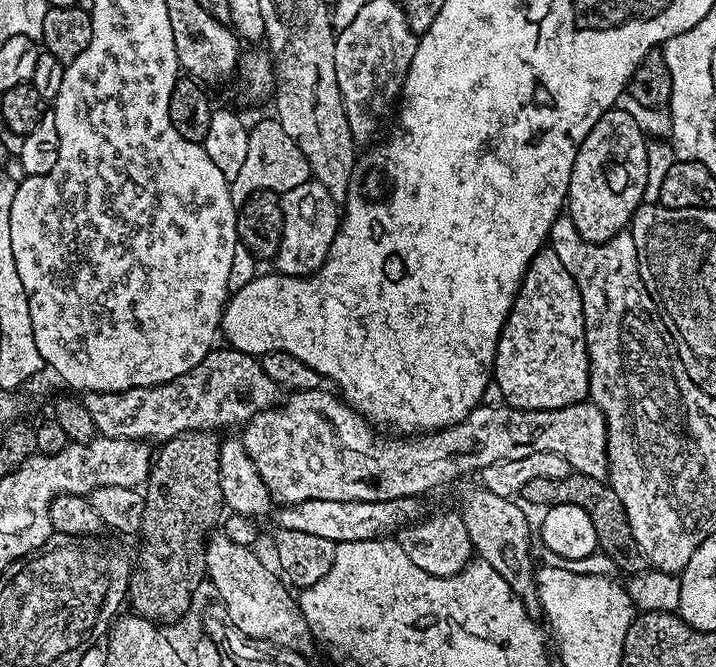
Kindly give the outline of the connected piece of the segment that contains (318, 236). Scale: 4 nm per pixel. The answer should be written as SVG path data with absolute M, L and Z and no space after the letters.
M314 178L286 190L280 196L282 242L274 257L275 271L281 276L312 276L326 262L330 246L340 229L342 208L337 200Z

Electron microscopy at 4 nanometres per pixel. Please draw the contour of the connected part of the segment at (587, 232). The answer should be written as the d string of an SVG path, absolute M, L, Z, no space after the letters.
M618 106L602 114L594 122L594 130L586 134L578 158L574 158L566 201L566 214L584 240L601 244L631 225L632 215L646 200L648 143L638 122Z

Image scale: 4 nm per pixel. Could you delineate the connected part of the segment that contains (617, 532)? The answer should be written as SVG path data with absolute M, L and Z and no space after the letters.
M572 471L566 478L535 478L526 483L519 495L523 503L537 504L540 510L554 506L582 506L586 514L590 514L590 522L594 522L594 534L599 551L608 555L615 562L617 569L624 574L635 574L641 571L642 557L640 549L634 542L634 534L630 530L630 522L626 518L626 510L614 494L611 483L598 478L587 477L586 474Z

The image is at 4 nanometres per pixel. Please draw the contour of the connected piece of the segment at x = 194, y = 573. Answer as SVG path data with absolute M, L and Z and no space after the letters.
M201 430L199 432L183 432L174 438L163 441L161 452L157 451L154 456L154 463L152 471L148 474L146 487L143 489L144 493L144 510L142 513L142 528L144 524L144 549L140 552L140 565L131 569L128 577L128 595L126 597L127 603L132 603L131 611L137 616L141 616L144 620L150 620L160 626L167 626L174 623L176 620L182 618L184 614L191 608L191 599L194 595L194 590L197 589L198 584L206 579L208 567L206 566L206 558L204 557L204 549L206 547L206 537L213 531L212 527L216 523L218 525L222 520L222 513L225 511L226 505L224 503L224 495L222 494L222 482L220 481L220 446L222 443L221 437L215 431Z

